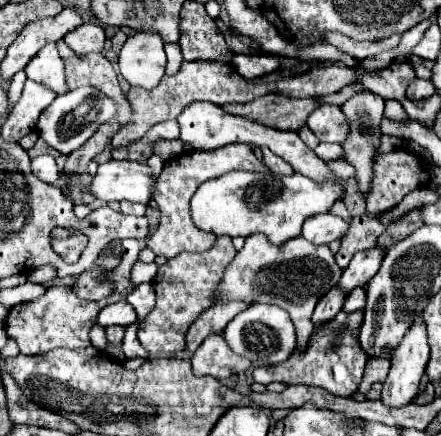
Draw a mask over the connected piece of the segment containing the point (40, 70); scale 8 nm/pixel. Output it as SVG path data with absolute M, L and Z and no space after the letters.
M48 42L48 46L44 46L40 54L32 58L32 62L28 62L26 76L52 88L56 94L68 92L68 86L64 82L64 60L58 54L56 42Z

